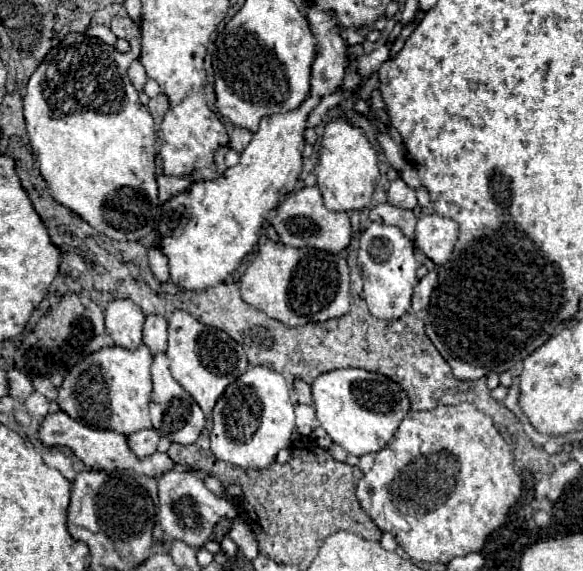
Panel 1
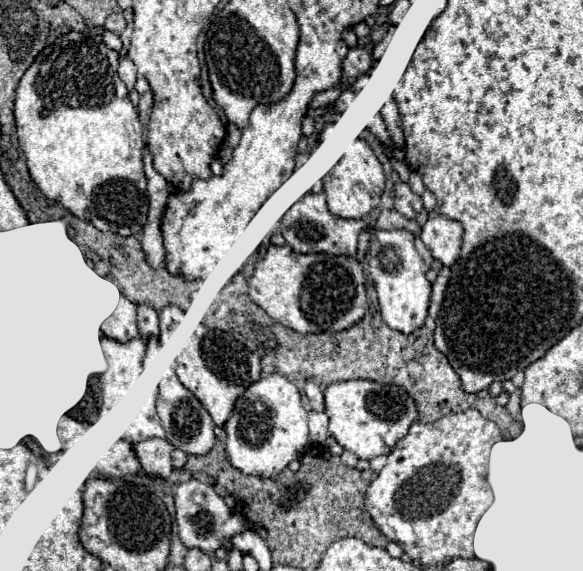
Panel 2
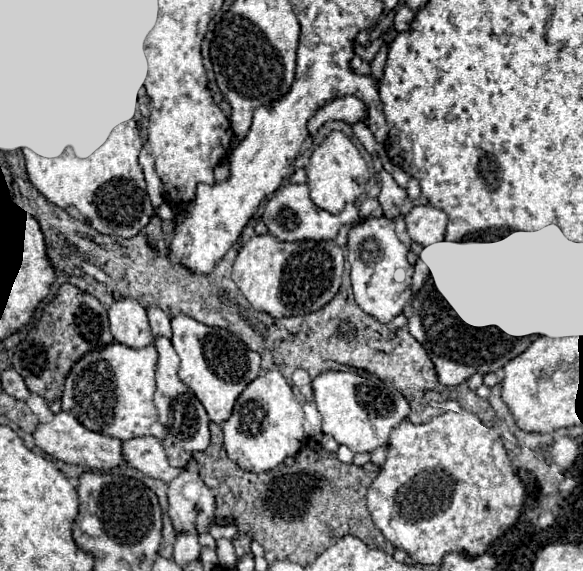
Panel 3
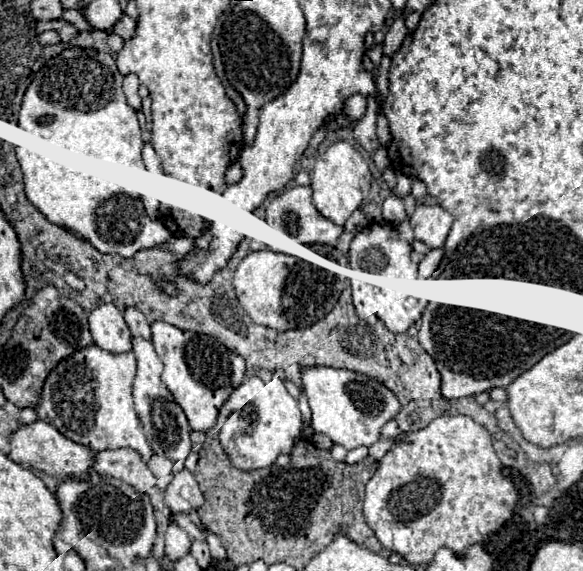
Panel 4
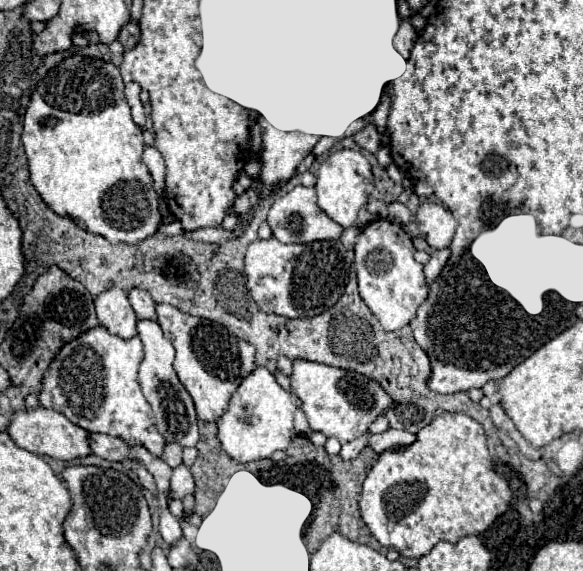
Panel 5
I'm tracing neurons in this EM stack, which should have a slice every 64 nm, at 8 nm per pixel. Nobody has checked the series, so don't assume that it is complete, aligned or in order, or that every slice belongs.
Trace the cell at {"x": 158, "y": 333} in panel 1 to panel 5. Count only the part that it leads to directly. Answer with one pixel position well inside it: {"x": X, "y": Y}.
{"x": 140, "y": 299}

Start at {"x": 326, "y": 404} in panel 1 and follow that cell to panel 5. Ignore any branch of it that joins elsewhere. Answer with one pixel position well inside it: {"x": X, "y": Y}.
{"x": 340, "y": 403}

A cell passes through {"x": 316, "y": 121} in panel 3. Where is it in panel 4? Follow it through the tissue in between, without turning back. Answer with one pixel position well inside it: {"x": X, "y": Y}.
{"x": 356, "y": 108}

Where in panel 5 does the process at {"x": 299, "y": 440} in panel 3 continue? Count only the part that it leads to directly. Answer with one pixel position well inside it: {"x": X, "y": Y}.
{"x": 261, "y": 420}

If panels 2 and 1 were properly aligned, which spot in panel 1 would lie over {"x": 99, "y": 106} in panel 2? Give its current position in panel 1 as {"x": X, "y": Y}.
{"x": 108, "y": 112}

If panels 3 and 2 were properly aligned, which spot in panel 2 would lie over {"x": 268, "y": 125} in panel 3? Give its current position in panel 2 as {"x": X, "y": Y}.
{"x": 267, "y": 123}

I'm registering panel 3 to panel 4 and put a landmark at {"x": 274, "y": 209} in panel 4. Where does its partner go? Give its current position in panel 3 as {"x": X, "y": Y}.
{"x": 269, "y": 207}

